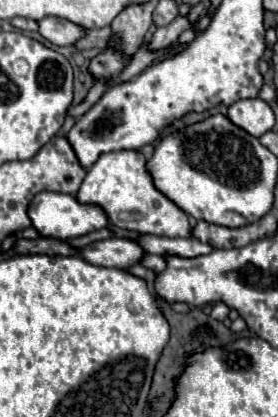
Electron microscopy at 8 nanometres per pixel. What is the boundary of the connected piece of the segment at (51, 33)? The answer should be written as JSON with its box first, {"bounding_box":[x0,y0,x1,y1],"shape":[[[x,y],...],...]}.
{"bounding_box":[39,17,87,47],"shape":[[[45,17],[39,21],[39,33],[53,45],[67,47],[67,45],[75,45],[79,39],[83,39],[87,35],[87,29],[83,29],[81,25],[75,25],[73,21],[67,21],[67,19]]]}

